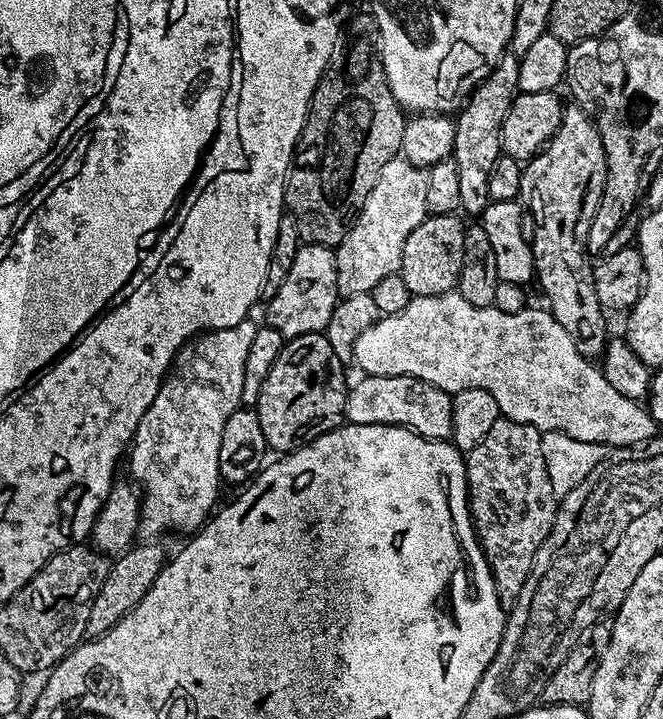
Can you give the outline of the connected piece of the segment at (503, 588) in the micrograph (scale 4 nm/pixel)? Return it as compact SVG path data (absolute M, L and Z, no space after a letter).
M501 418L498 422L494 422L494 426L490 426L486 438L482 438L482 442L478 442L478 446L474 446L474 450L470 450L466 454L468 509L472 515L472 525L476 528L476 536L480 539L480 548L484 551L484 557L492 571L492 577L496 583L496 589L498 590L501 601L504 602L514 602L518 598L518 594L522 594L522 586L526 586L526 578L534 566L534 558L538 554L542 542L550 534L550 530L554 526L554 518L556 517L558 497L554 494L554 486L550 486L550 474L546 474L546 458L542 458L541 435L542 433L540 429L534 427L532 424L523 424L522 422L514 422L513 420Z

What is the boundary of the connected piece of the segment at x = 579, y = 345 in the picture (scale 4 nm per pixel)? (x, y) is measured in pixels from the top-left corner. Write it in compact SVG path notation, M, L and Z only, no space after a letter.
M579 106L565 107L556 137L538 155L527 161L523 169L519 199L526 202L527 211L530 213L530 243L536 267L535 279L538 284L540 280L540 288L548 299L547 311L551 312L558 326L562 326L562 330L570 334L578 354L593 362L599 361L610 339L607 320L609 317L594 291L594 260L586 246L586 238L590 234L590 222L594 222L594 214L600 205L604 184L608 181L608 163L600 132L592 117Z

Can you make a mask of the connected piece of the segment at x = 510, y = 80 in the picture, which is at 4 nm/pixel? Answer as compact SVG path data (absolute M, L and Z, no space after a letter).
M511 54L505 56L490 70L490 74L468 97L464 107L455 117L456 133L454 134L454 159L457 164L460 208L470 215L479 217L488 199L490 186L490 170L494 170L494 162L502 155L500 146L500 127L520 92L518 86L519 59Z

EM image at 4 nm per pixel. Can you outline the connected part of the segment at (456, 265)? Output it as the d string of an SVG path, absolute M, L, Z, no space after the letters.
M456 214L429 215L411 232L410 238L406 238L406 246L402 246L402 262L398 274L413 296L441 296L457 287L462 273L466 229L465 222L458 217Z

